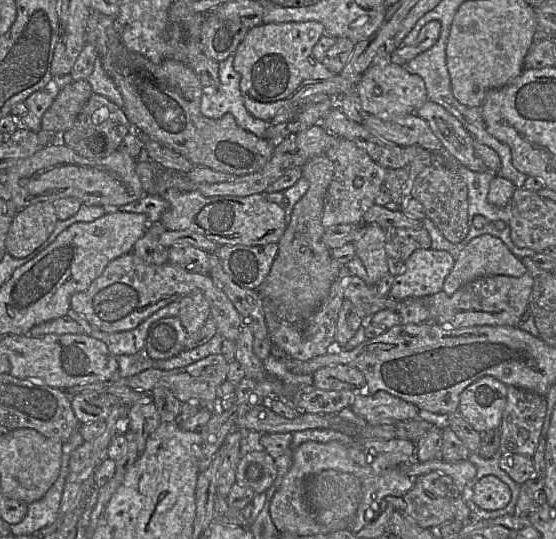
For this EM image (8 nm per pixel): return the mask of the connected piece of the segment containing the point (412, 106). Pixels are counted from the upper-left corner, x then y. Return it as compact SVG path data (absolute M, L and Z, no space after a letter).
M391 62L371 65L355 86L355 93L364 111L378 117L404 116L415 113L428 100L425 82L416 74L410 74L404 66Z

